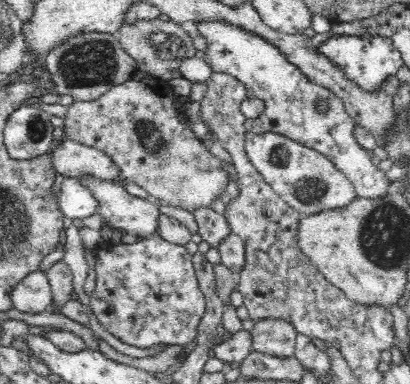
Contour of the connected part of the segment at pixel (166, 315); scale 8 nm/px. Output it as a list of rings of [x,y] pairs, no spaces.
[[[152,235],[152,237],[148,237],[148,239],[144,239],[142,241],[137,241],[133,244],[124,244],[118,245],[118,240],[116,240],[116,245],[114,247],[106,247],[106,249],[98,249],[98,251],[92,251],[93,257],[96,261],[94,261],[94,271],[96,272],[96,289],[93,294],[89,297],[90,304],[89,309],[92,312],[92,315],[96,317],[96,321],[110,333],[116,337],[116,339],[120,340],[122,343],[126,343],[126,345],[134,345],[134,347],[152,347],[152,345],[158,345],[158,343],[167,343],[168,345],[183,345],[183,346],[190,346],[190,342],[196,335],[198,335],[198,325],[200,325],[200,321],[202,321],[202,316],[205,314],[206,311],[206,301],[205,301],[205,293],[200,290],[199,281],[197,279],[195,266],[193,263],[193,257],[188,254],[188,251],[182,245],[176,245],[174,243],[170,243],[161,238],[160,235]]]

